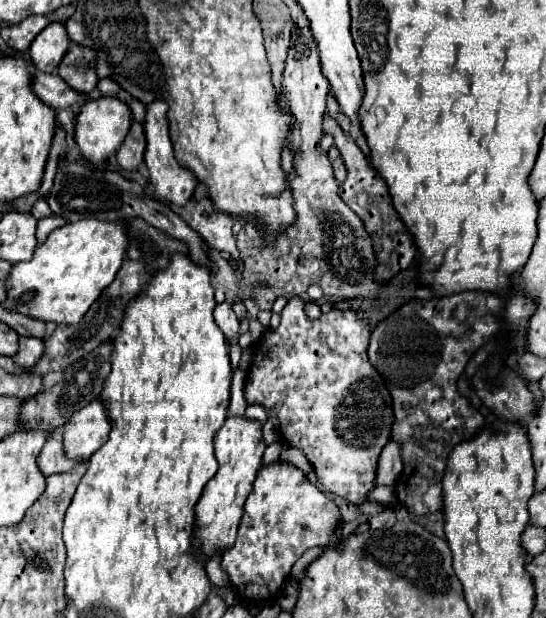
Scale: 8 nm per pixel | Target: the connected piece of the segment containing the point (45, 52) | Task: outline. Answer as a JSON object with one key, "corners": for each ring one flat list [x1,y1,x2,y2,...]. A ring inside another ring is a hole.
{"corners":[[61,22,47,24,37,34,37,38,33,40,33,44,29,48,35,68,41,72,53,72,57,68,59,60,63,58,63,54,67,52,69,44,71,44,71,40,67,38,65,24,61,24]]}

